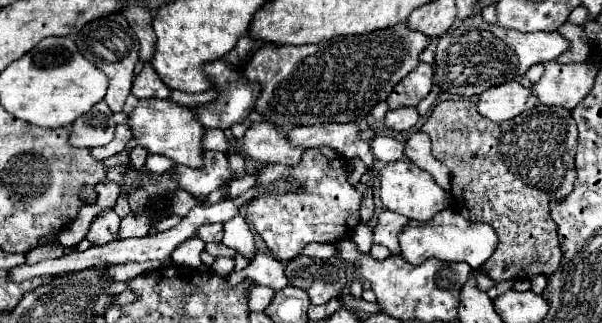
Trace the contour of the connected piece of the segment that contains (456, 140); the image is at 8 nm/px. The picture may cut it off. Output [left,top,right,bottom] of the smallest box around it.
[421,101,577,283]

